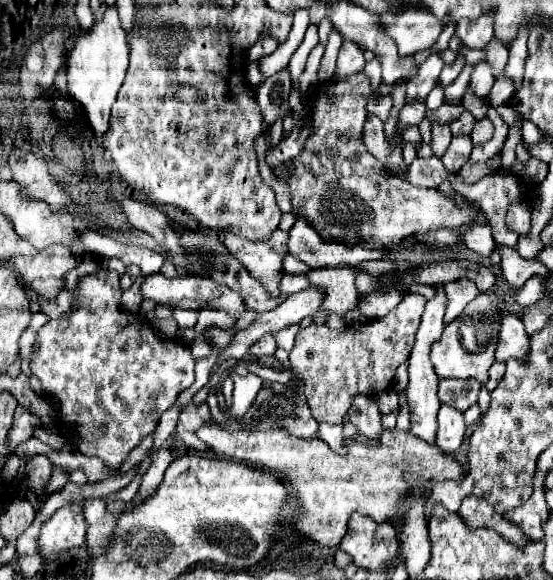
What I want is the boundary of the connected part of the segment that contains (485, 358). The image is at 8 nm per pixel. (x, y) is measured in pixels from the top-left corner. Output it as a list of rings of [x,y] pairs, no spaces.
[[[463,314],[455,322],[447,324],[441,342],[435,342],[431,350],[431,360],[439,378],[475,378],[477,382],[485,384],[489,380],[489,368],[495,362],[499,330],[501,330],[499,318],[491,316],[473,318]]]

